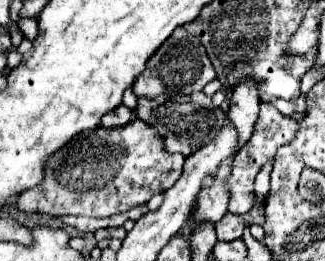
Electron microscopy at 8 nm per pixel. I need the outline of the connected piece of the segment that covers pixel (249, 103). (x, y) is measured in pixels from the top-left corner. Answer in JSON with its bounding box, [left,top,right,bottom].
[228,80,258,146]

